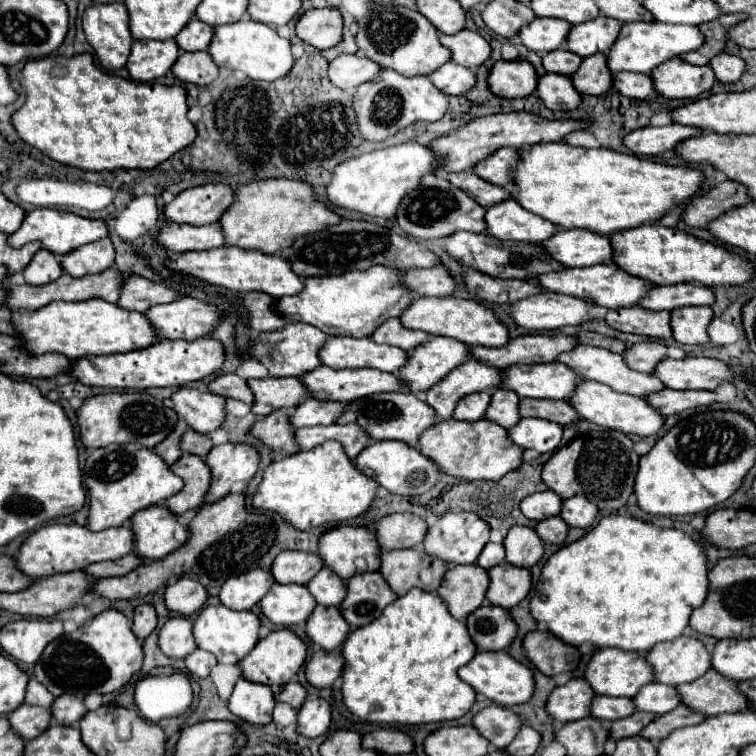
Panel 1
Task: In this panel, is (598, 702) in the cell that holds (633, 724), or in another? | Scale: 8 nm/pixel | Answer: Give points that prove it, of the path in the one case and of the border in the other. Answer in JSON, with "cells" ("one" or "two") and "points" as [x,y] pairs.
{"cells":"two","points":[[608,727],[615,720],[626,718],[627,716],[630,716],[631,714],[633,714],[633,712],[636,711]]}

